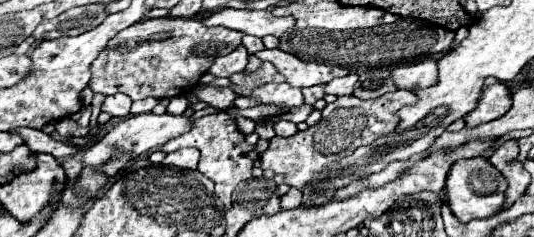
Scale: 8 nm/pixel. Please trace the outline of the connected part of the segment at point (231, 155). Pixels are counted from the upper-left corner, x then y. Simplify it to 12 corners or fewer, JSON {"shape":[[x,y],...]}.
{"shape":[[227,112],[197,118],[161,150],[194,147],[197,170],[231,208],[253,178],[255,146]]}

